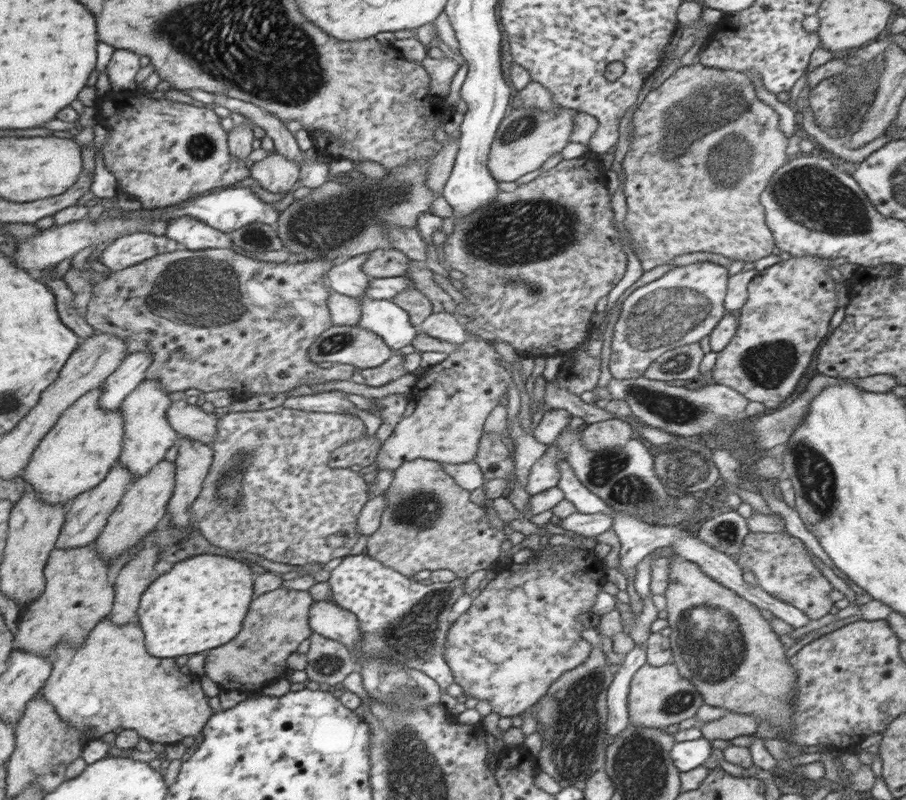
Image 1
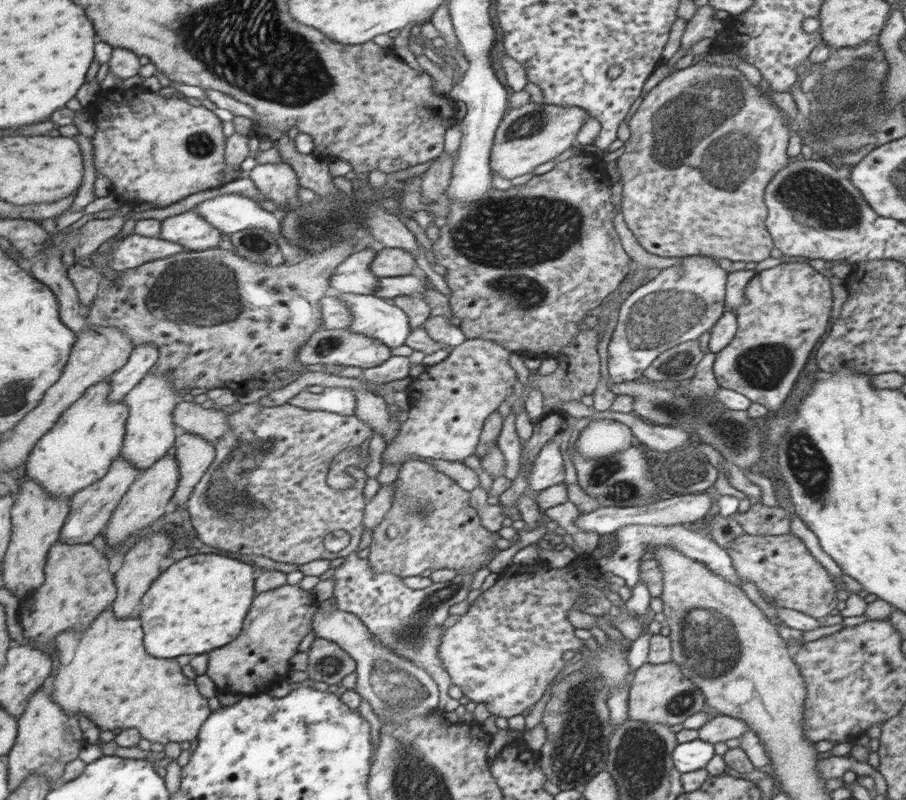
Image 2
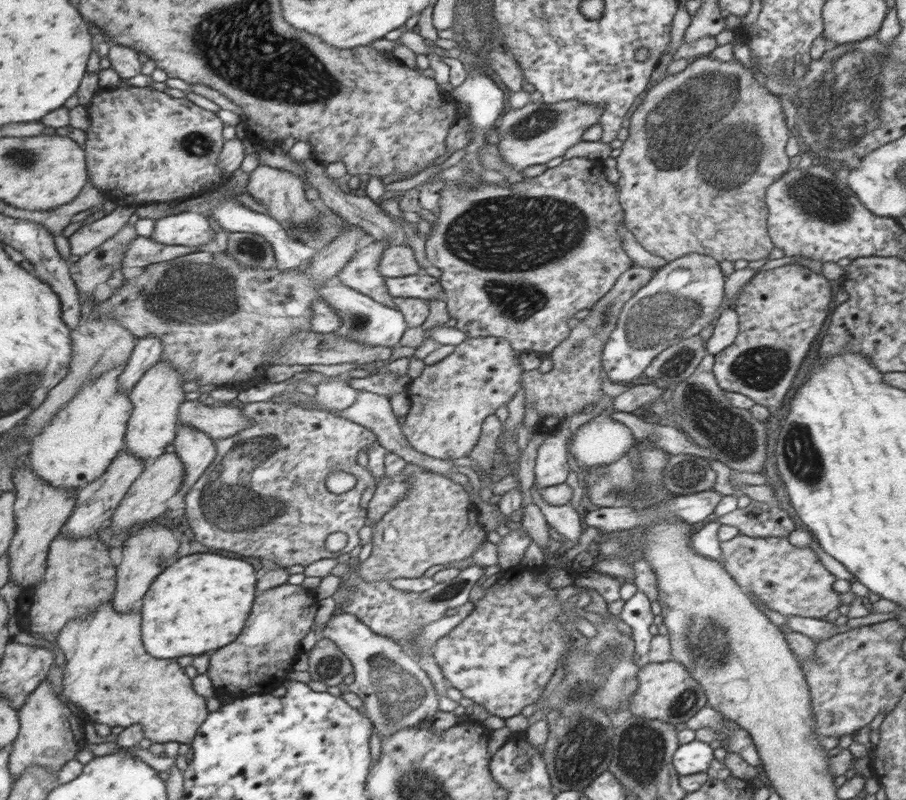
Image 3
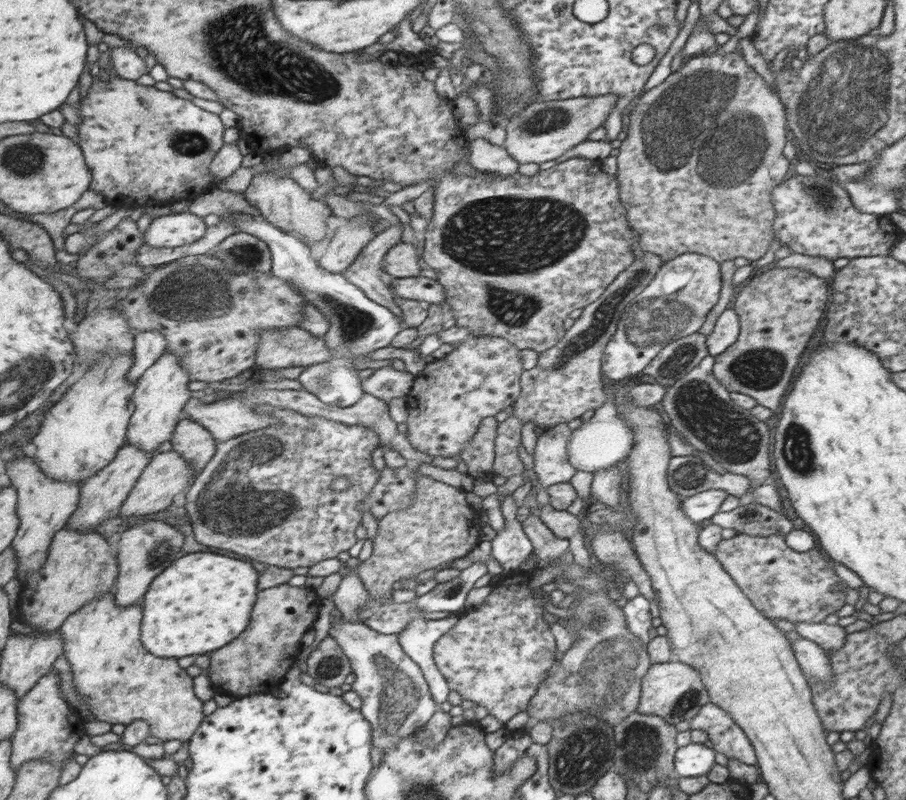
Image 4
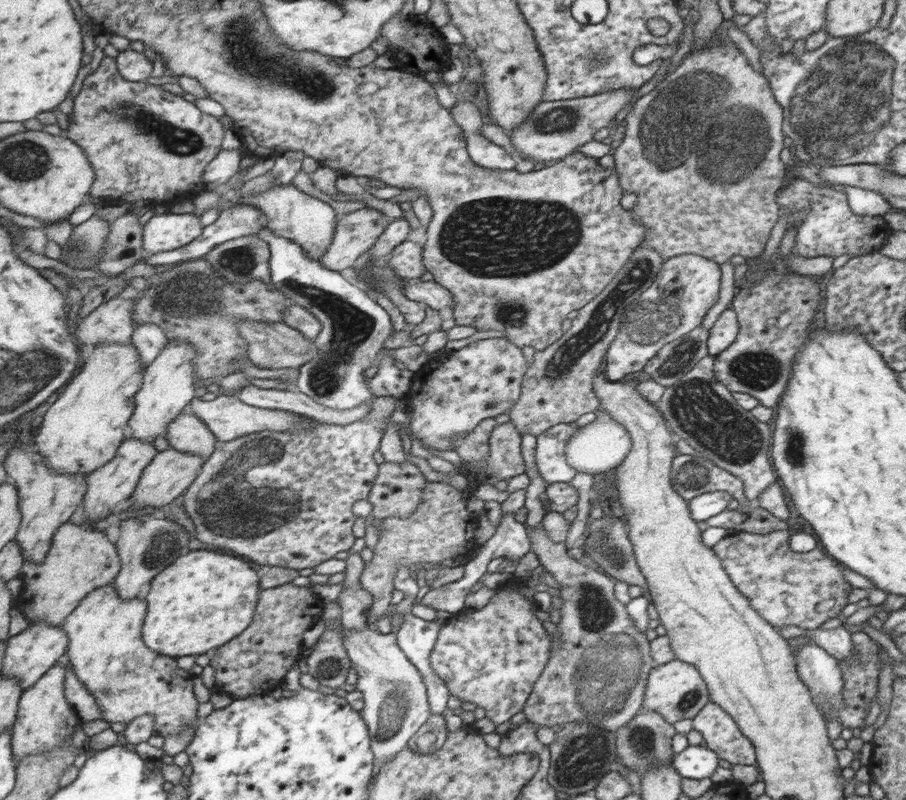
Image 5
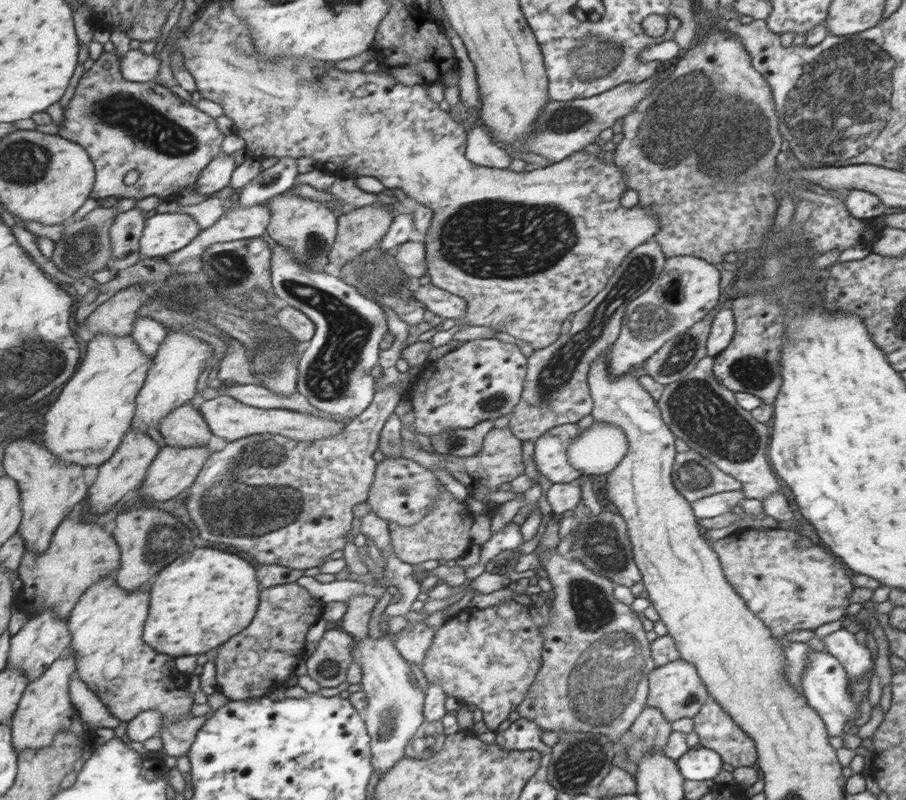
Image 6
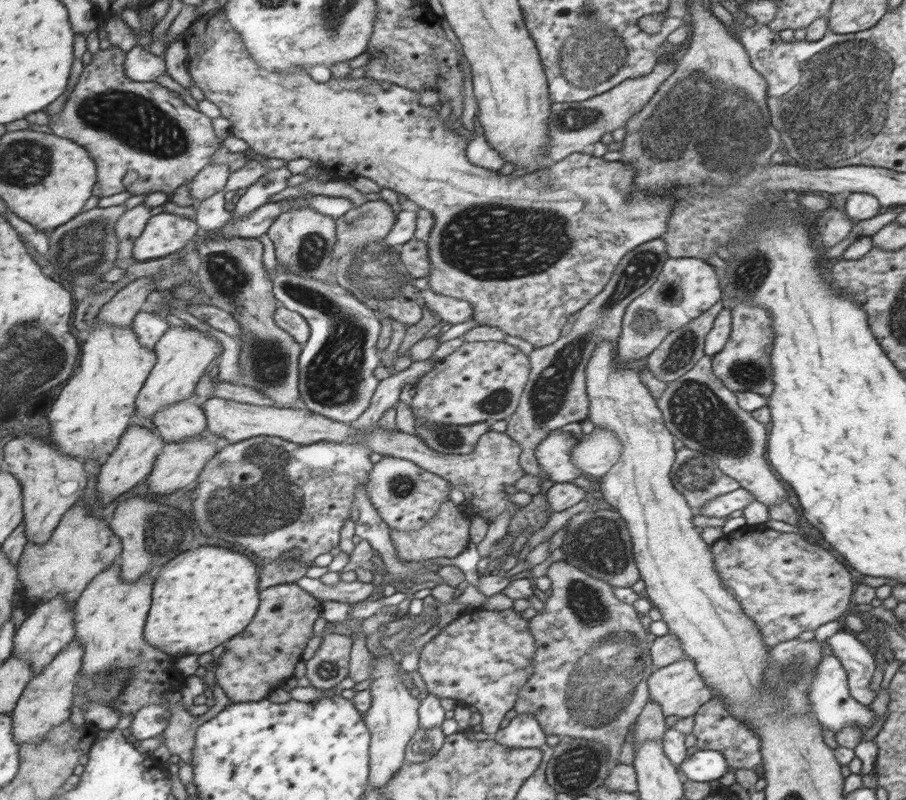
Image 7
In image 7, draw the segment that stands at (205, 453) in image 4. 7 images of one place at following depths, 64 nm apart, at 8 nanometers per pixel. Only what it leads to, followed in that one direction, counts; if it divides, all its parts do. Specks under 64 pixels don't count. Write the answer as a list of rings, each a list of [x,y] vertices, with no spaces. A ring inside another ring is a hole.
[[[195,393],[192,397],[170,404],[155,413],[153,423],[167,442],[179,442],[208,431],[208,416],[203,405],[197,404],[197,398],[199,396]]]

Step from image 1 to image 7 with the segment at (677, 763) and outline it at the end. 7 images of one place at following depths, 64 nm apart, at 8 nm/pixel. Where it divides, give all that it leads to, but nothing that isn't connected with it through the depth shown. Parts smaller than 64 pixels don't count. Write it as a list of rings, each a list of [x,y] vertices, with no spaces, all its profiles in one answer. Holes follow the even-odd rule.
[[[698,750],[685,757],[679,768],[687,779],[695,782],[709,782],[717,780],[725,774],[727,764],[723,760],[724,755],[714,750]]]

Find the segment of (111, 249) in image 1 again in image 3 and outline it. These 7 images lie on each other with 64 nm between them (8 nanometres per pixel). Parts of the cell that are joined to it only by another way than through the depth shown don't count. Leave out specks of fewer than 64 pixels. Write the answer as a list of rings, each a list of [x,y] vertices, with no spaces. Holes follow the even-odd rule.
[[[139,236],[130,244],[124,261],[118,267],[139,266],[145,269],[146,266],[151,266],[158,262],[169,262],[187,254],[205,252],[207,248],[205,245],[200,247],[175,246],[174,244],[167,246],[166,244],[155,242],[150,237]]]

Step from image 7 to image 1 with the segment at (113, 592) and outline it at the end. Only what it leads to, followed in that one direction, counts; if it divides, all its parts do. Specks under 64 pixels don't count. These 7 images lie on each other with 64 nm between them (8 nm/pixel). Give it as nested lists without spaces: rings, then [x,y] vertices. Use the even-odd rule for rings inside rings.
[[[111,614],[99,622],[95,629],[84,640],[84,645],[74,647],[65,641],[55,648],[55,659],[52,676],[48,678],[43,689],[43,696],[52,702],[64,721],[75,725],[82,732],[82,738],[87,742],[101,738],[107,732],[117,728],[133,729],[150,742],[171,744],[179,743],[183,738],[195,737],[201,734],[209,719],[215,714],[210,705],[210,697],[205,694],[199,677],[183,674],[175,660],[159,660],[145,648],[145,634],[135,624],[119,626],[112,621]],[[85,730],[91,730],[92,738],[85,736]]]

